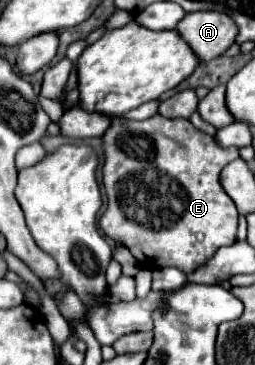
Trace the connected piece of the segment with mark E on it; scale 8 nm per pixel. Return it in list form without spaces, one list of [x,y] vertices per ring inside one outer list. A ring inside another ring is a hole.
[[[155,115],[151,119],[145,121],[129,121],[123,117],[113,117],[111,119],[111,127],[103,133],[103,155],[105,155],[105,163],[103,163],[103,185],[107,191],[107,209],[99,219],[99,227],[103,229],[103,233],[119,245],[125,245],[133,257],[139,261],[141,267],[147,269],[161,269],[161,267],[177,267],[179,271],[183,271],[185,275],[189,275],[191,271],[195,271],[195,267],[201,267],[203,263],[207,263],[207,259],[211,259],[211,255],[215,255],[215,251],[223,245],[231,245],[237,241],[237,207],[233,203],[233,199],[223,191],[221,183],[219,183],[219,173],[221,169],[235,161],[239,157],[239,149],[237,147],[219,147],[215,143],[215,139],[199,129],[195,129],[191,125],[191,121],[187,119],[165,119],[161,115]],[[143,143],[149,145],[149,149],[143,151]],[[115,167],[139,167],[125,173],[123,177],[115,175]],[[147,167],[159,167],[159,179],[163,179],[163,175],[167,179],[171,179],[169,183],[169,191],[167,191],[167,207],[159,207],[157,201],[161,201],[161,191],[157,191],[155,183],[149,185],[149,177],[147,177]],[[173,179],[181,181],[181,191],[171,191],[173,187]]]

